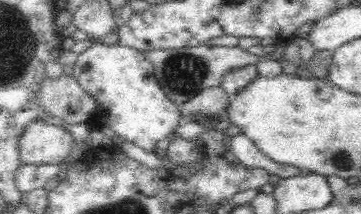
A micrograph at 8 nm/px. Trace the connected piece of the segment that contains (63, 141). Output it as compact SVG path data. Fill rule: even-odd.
M45 120L26 124L17 140L18 157L24 164L60 165L76 144L70 130Z

